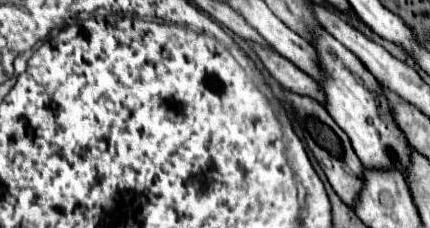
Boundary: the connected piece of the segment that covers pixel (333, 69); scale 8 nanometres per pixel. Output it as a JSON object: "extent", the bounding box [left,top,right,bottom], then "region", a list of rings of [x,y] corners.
{"extent":[313,29,411,175],"region":[[[319,29],[313,31],[315,35],[315,49],[319,53],[319,63],[327,73],[327,81],[321,83],[325,95],[327,95],[327,111],[335,119],[335,123],[349,135],[353,149],[361,163],[367,169],[377,171],[379,167],[393,167],[395,171],[401,171],[405,175],[409,163],[411,163],[411,145],[405,139],[405,133],[397,125],[391,105],[387,103],[383,95],[383,87],[379,87],[379,81],[365,69],[365,65],[333,35]]]}

